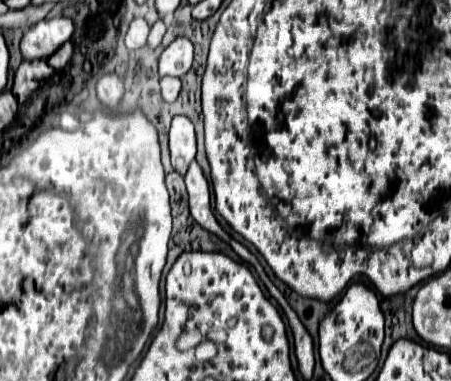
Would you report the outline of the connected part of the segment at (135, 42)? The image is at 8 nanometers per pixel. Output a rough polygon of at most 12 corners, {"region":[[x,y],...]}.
{"region":[[135,19],[129,25],[127,49],[147,45],[151,25],[145,19]]}

